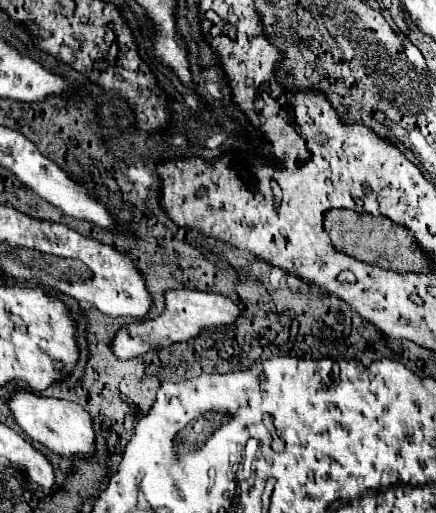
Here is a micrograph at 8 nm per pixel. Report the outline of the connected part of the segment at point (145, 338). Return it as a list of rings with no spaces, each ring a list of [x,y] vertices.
[[[190,289],[166,291],[164,293],[164,311],[156,319],[128,323],[122,329],[118,329],[110,343],[110,349],[118,359],[134,359],[134,357],[144,355],[146,351],[164,349],[172,343],[196,337],[200,333],[200,329],[204,329],[204,327],[232,325],[238,315],[240,315],[240,309],[232,303],[232,299],[218,295],[218,293],[202,293],[202,291],[190,291]]]

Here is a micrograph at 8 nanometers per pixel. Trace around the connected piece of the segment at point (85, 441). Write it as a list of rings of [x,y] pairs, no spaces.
[[[16,387],[6,401],[12,417],[16,419],[18,427],[34,441],[42,443],[50,451],[72,457],[72,455],[90,455],[94,451],[94,431],[92,431],[92,419],[90,415],[72,401],[62,401],[54,397],[42,397],[36,393],[30,393],[22,387]]]

